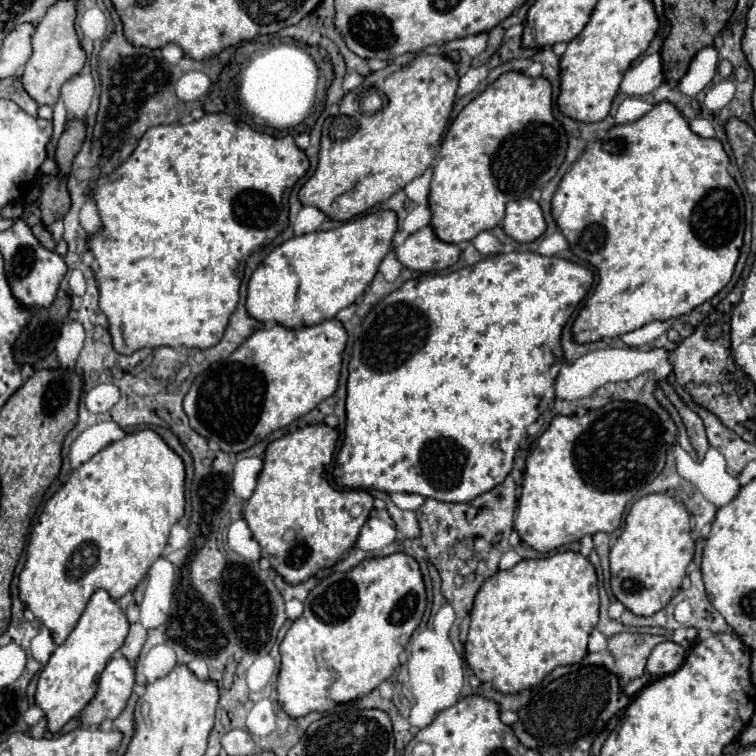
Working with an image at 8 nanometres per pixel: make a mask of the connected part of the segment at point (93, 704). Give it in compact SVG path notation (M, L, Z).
M117 656L105 666L95 698L81 710L81 726L95 726L103 720L113 720L125 708L127 698L133 692L135 670L129 666L129 660Z

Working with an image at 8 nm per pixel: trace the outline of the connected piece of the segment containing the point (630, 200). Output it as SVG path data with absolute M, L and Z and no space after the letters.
M661 102L657 106L653 106L653 110L649 114L645 114L643 118L623 124L623 126L613 126L603 138L593 142L593 148L589 148L571 168L571 172L567 172L563 176L563 180L559 182L553 200L551 200L551 214L559 226L559 230L563 232L563 236L569 242L569 250L579 256L581 260L585 260L587 264L597 268L599 274L599 284L595 288L595 292L591 294L591 298L585 302L585 306L581 308L581 312L577 314L575 322L573 322L573 338L577 344L587 344L587 342L597 342L603 338L615 338L615 336L623 336L631 330L637 330L649 322L655 320L671 320L671 318L679 318L685 316L689 312L693 312L697 306L701 306L703 302L711 300L715 294L719 294L727 282L733 276L735 270L735 262L739 258L739 250L743 244L743 228L745 228L745 204L743 204L743 194L737 186L737 182L729 176L727 172L729 166L729 158L721 146L721 142L717 138L713 140L705 140L697 134L691 132L687 120L681 116L681 112L669 104L669 102Z

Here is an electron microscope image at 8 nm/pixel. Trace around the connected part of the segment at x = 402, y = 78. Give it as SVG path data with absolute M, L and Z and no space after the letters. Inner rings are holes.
M417 54L395 72L391 64L373 72L367 80L377 92L387 96L387 106L365 116L359 112L357 100L349 106L345 98L343 112L325 120L317 170L299 190L299 202L303 206L315 206L329 220L337 222L365 214L431 166L449 124L459 84L453 62L437 54ZM345 116L349 116L349 122L345 122Z

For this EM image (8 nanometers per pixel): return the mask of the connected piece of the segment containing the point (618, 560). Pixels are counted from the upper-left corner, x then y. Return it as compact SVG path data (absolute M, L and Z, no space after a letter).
M669 494L639 498L627 518L621 536L611 548L611 592L637 616L651 616L663 610L679 592L685 570L693 560L693 538L689 512Z

